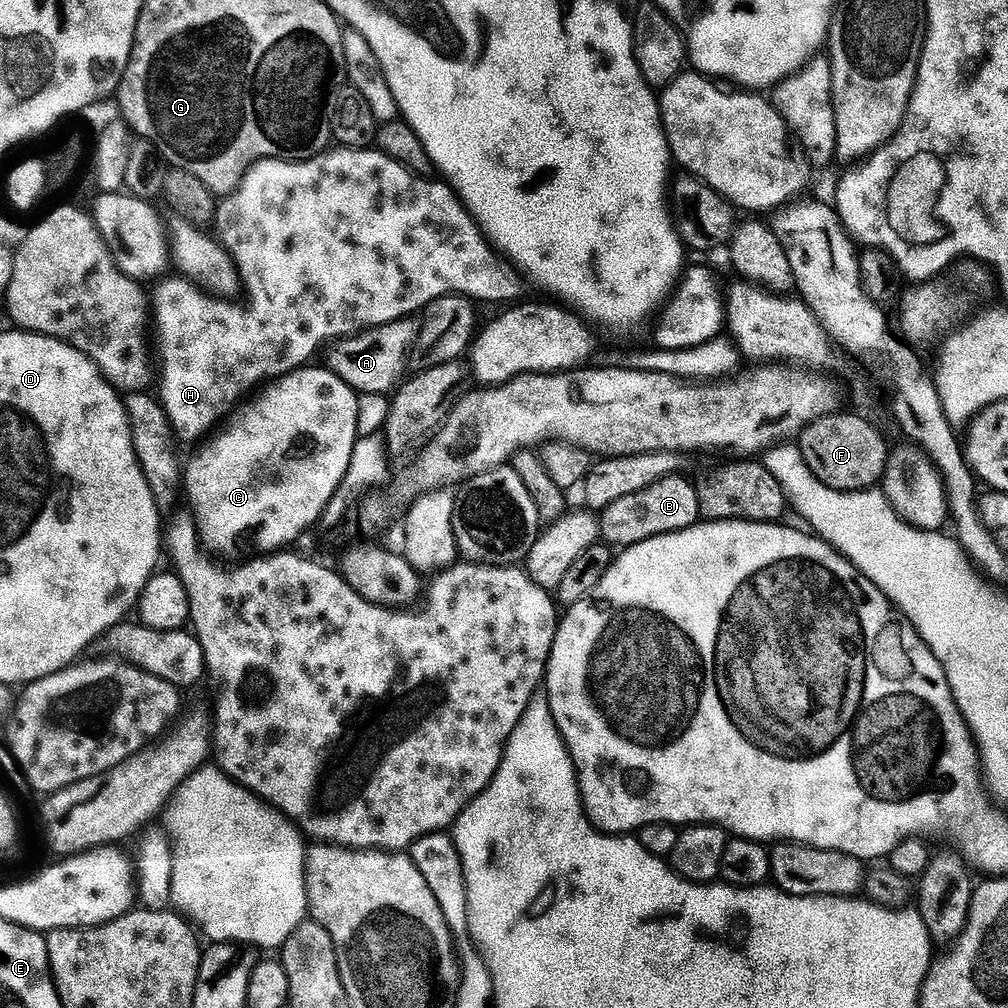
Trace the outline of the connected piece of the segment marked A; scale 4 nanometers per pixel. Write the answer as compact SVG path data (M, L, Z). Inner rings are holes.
M405 318L377 328L367 328L357 336L350 336L337 343L329 351L333 352L328 356L327 367L358 394L391 393L405 379L404 371L408 368L408 360L410 364L421 327L419 319L416 321L416 318ZM392 387L394 388L391 390Z

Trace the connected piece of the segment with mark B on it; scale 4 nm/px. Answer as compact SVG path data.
M683 475L668 476L654 486L646 486L646 490L638 490L638 494L626 494L626 498L618 498L618 502L604 509L599 519L603 539L612 546L631 546L655 536L681 532L701 523L697 485L684 479Z

